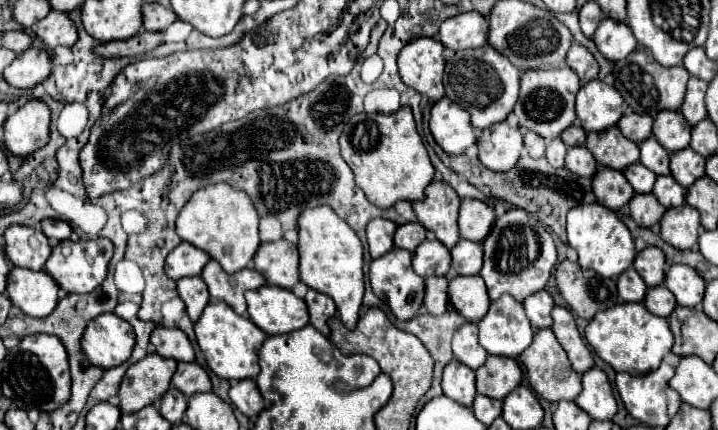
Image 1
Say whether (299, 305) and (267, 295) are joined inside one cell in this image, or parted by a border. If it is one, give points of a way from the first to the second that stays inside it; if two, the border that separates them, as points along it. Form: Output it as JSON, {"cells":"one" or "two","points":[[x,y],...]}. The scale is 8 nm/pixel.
{"cells":"one","points":[[288,296]]}

